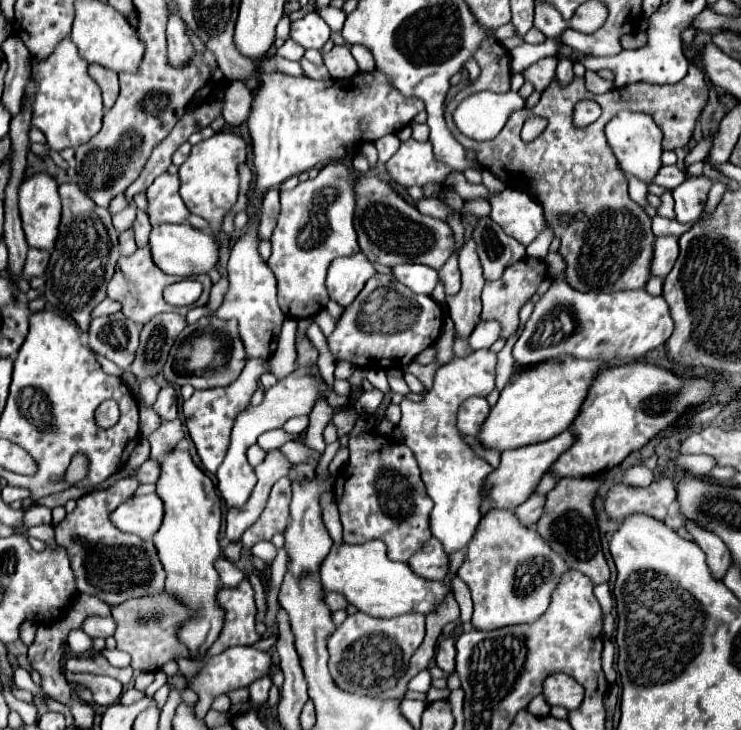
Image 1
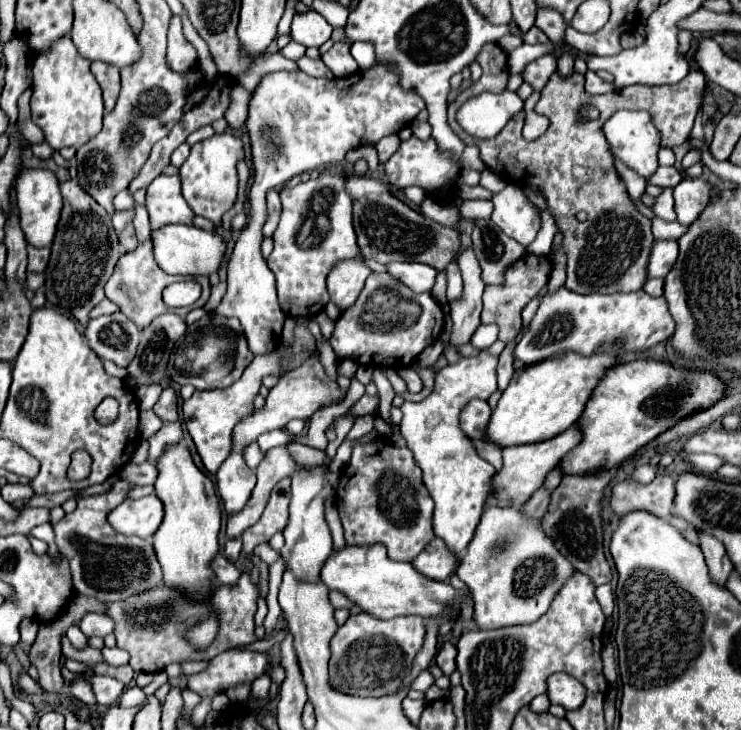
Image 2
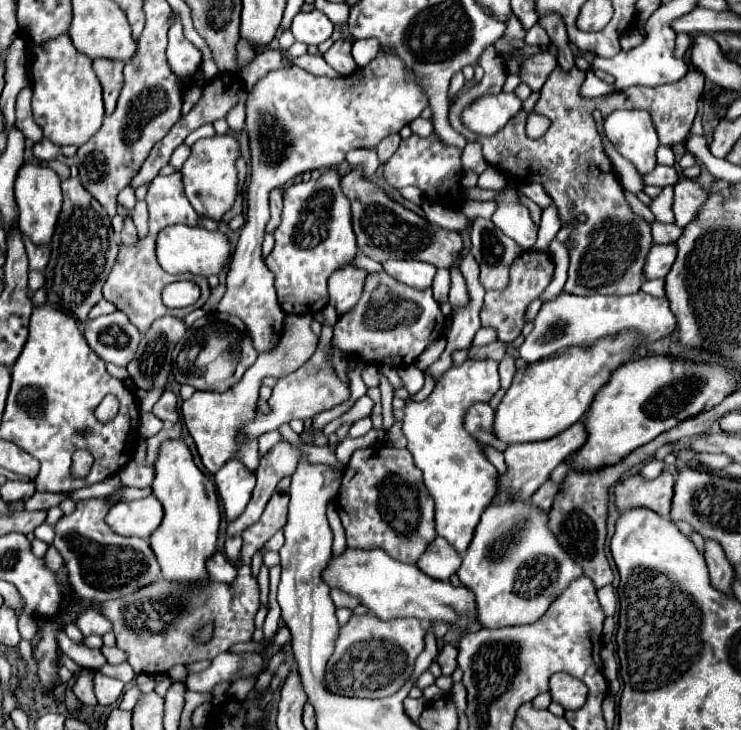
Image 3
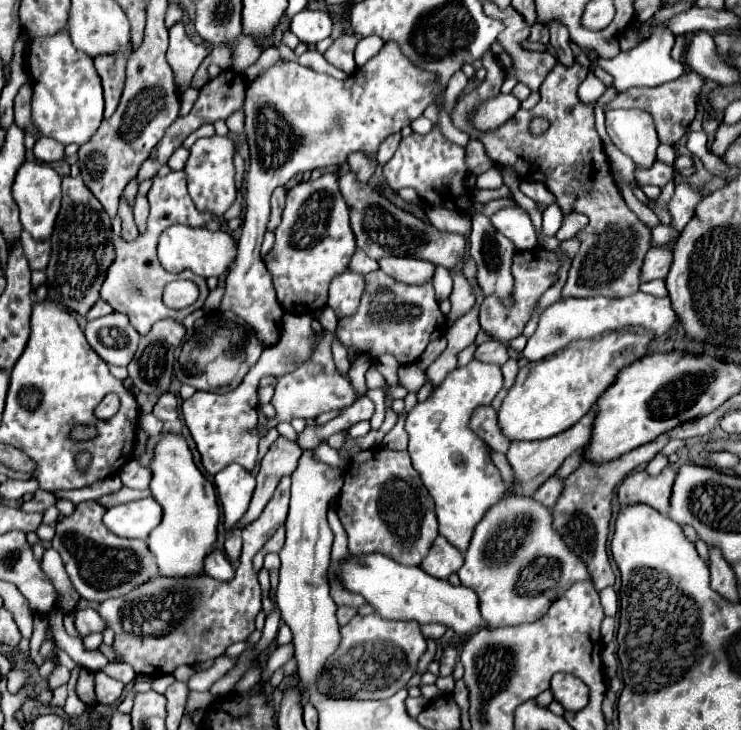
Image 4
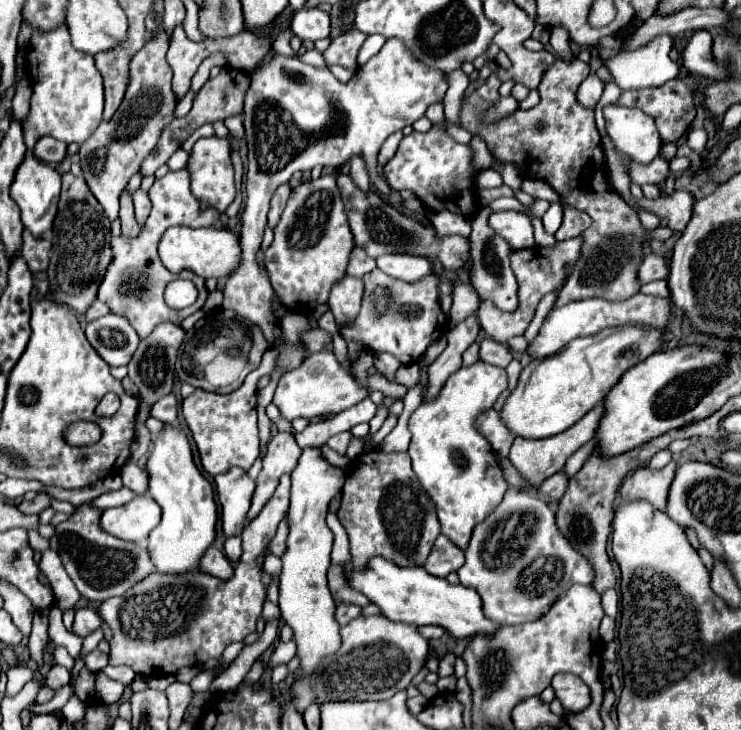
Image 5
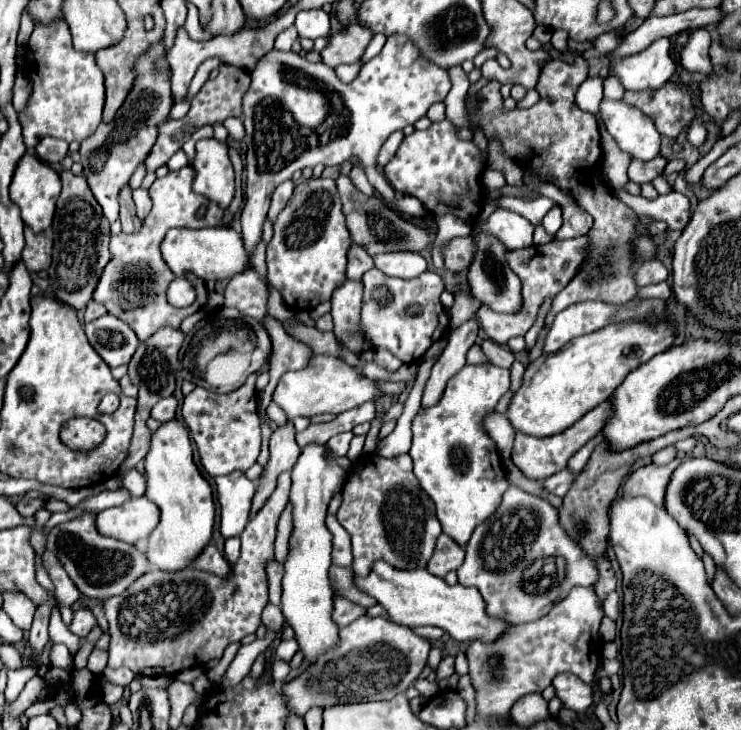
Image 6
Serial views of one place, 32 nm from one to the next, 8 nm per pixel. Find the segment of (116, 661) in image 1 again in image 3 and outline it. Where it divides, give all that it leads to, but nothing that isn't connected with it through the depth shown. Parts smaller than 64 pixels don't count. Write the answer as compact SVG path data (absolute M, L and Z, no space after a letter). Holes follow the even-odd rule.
M103 645L102 652L103 655L108 658L108 662L110 662L110 664L122 664L122 662L126 662L126 654L115 646L107 647Z

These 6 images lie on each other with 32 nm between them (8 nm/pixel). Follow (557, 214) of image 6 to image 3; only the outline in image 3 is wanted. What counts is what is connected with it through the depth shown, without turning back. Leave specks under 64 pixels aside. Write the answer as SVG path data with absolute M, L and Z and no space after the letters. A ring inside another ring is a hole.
M548 206L544 212L542 212L542 222L540 222L540 230L538 230L538 240L536 244L532 246L534 252L548 252L548 246L550 242L554 240L556 232L560 230L560 220L556 216L556 208Z

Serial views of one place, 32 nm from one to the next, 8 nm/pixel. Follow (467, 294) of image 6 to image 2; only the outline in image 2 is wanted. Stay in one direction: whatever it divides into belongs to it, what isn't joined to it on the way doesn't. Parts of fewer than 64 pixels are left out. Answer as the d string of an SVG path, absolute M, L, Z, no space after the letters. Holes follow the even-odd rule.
M452 258L450 264L448 264L442 272L446 274L446 282L448 282L448 290L446 290L448 300L454 300L454 298L460 296L460 292L462 292L462 276L460 276L460 270L458 270L458 262L456 262L456 258Z

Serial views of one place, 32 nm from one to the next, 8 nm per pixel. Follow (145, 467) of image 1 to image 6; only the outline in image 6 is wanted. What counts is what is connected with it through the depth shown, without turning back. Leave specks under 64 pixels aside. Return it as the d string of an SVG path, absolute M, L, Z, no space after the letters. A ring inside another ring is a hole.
M136 468L124 472L122 484L124 484L124 488L126 488L132 496L142 496L142 494L146 492L146 476L140 474Z

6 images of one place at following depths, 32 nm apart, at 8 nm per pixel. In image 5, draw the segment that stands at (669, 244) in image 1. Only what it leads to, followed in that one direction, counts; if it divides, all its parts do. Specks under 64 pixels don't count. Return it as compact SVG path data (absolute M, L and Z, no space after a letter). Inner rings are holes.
M650 252L638 270L638 280L640 280L640 284L652 282L652 280L666 280L668 272L670 270L668 270L666 258L658 252Z

